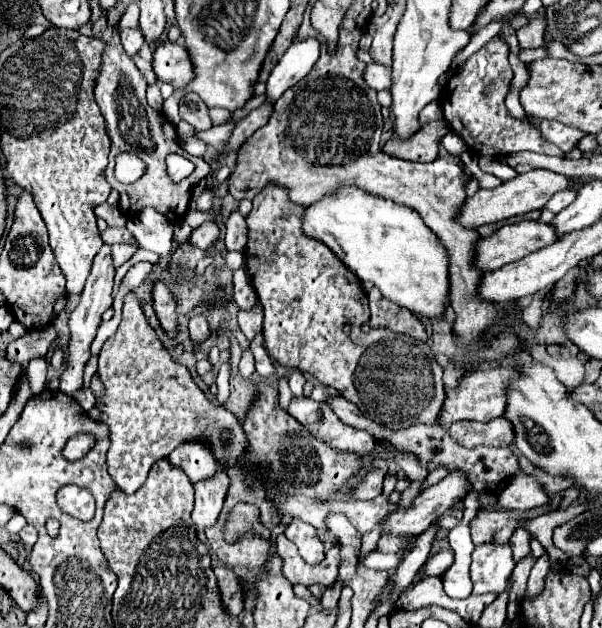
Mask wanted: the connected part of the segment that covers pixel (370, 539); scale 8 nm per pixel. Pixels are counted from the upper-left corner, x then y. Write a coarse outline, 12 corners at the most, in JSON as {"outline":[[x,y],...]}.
{"outline":[[388,513],[374,526],[371,532],[362,536],[361,556],[365,557],[375,549],[381,537],[382,524]]}

